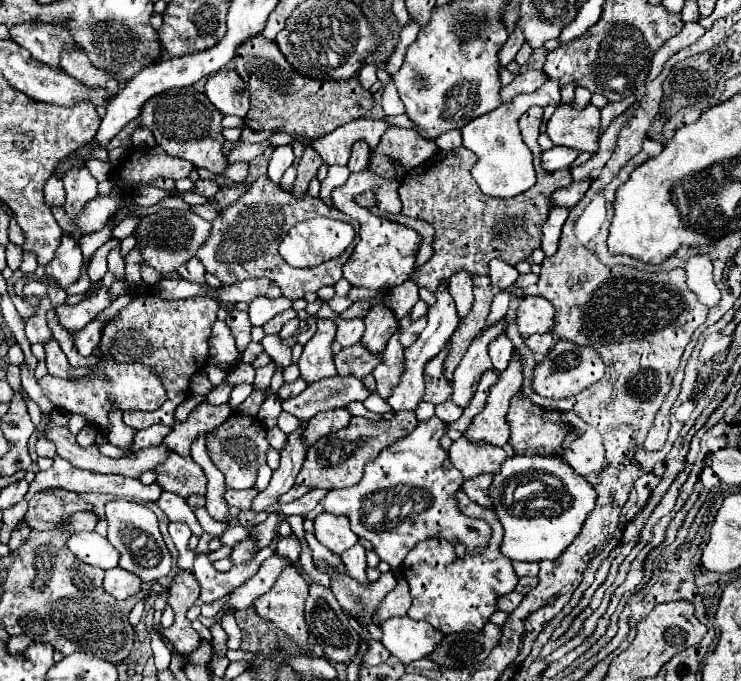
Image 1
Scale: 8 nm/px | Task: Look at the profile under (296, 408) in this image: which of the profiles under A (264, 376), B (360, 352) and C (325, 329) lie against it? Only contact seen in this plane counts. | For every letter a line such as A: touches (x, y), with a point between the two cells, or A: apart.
A: apart
B: touches (349, 375)
C: touches (322, 378)

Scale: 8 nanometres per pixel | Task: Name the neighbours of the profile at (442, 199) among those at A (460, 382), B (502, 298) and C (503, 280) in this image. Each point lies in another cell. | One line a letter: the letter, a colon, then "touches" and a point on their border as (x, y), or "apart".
A: apart
B: apart
C: touches (502, 260)

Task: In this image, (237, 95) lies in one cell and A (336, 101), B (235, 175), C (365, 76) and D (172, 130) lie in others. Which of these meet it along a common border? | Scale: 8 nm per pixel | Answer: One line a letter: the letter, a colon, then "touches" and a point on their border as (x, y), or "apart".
A: touches (247, 91)
B: apart
C: apart
D: touches (212, 103)

